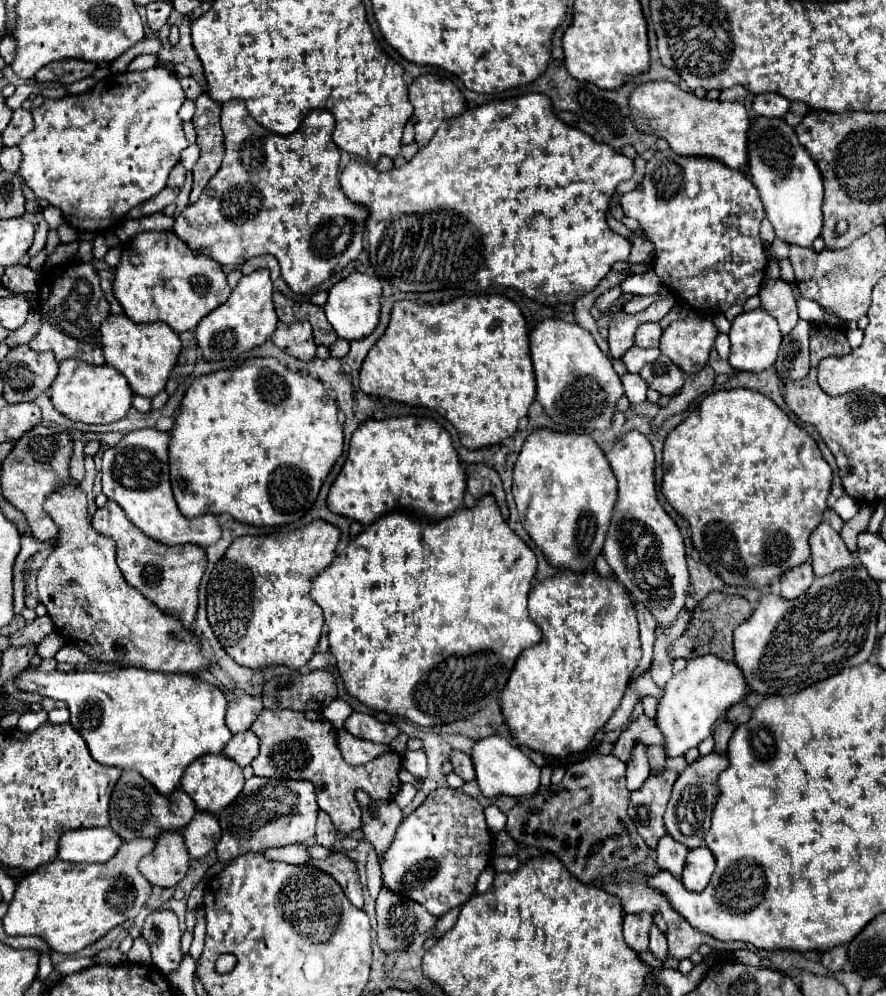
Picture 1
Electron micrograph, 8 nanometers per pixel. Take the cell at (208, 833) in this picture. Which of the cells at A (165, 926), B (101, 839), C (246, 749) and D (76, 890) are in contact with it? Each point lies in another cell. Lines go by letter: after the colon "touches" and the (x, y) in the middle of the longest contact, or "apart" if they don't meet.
A: apart
B: apart
C: apart
D: apart

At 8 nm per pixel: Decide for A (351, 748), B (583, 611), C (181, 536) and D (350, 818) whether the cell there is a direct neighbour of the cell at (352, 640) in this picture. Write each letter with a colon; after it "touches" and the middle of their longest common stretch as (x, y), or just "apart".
A: apart
B: touches (527, 647)
C: apart
D: apart

